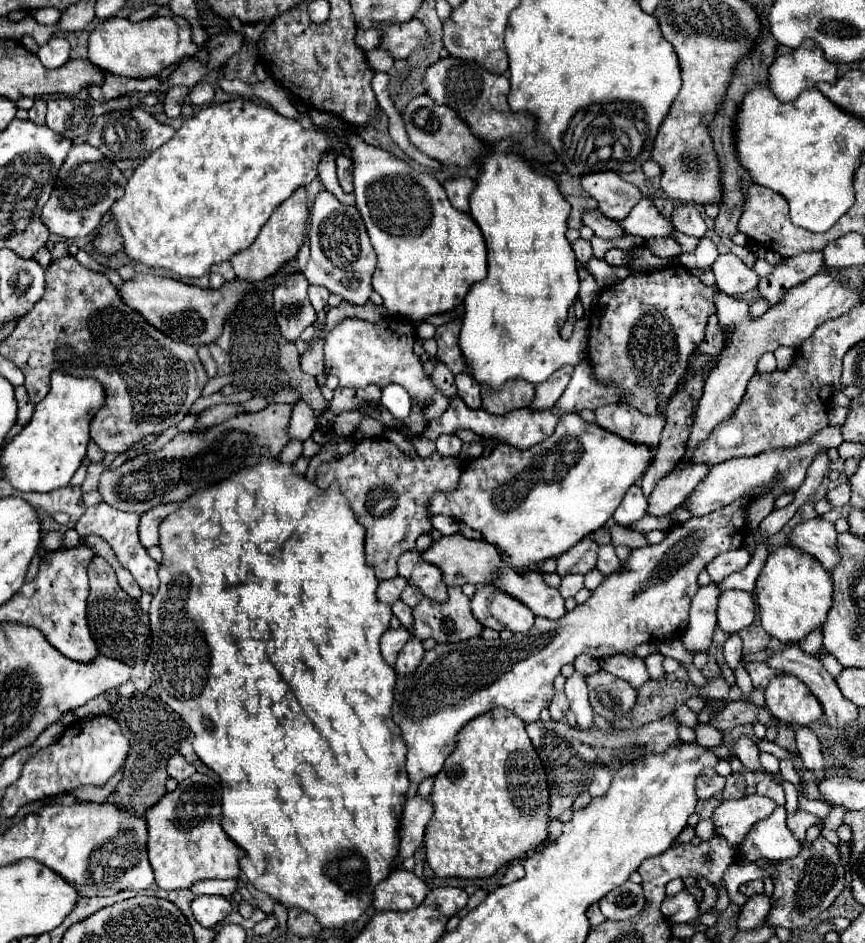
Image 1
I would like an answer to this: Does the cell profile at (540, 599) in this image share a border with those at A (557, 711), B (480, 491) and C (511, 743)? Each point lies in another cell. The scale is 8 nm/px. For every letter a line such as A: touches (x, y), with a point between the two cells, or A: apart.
A: apart
B: touches (520, 568)
C: apart

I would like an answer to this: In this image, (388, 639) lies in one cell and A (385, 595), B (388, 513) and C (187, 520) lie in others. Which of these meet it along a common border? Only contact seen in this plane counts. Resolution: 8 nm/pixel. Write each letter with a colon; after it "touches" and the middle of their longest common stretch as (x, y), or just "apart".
A: apart
B: apart
C: touches (380, 649)

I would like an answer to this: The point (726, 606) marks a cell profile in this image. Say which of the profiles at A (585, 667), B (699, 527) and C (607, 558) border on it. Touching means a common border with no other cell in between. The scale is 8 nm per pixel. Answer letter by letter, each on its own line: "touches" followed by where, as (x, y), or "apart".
A: apart
B: apart
C: apart

